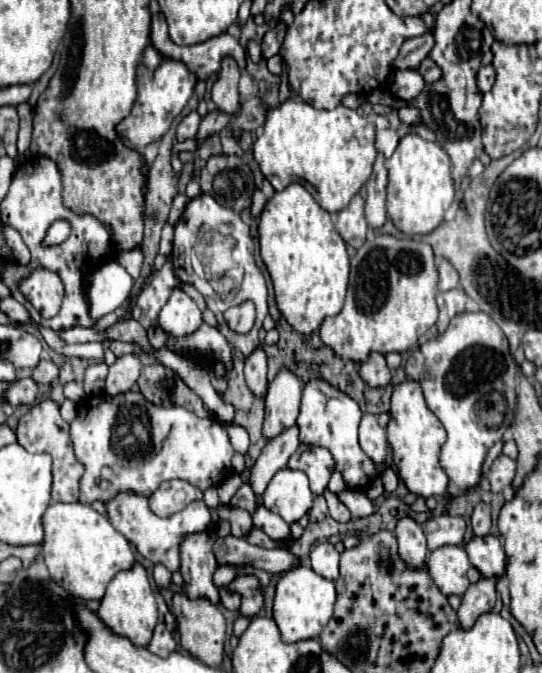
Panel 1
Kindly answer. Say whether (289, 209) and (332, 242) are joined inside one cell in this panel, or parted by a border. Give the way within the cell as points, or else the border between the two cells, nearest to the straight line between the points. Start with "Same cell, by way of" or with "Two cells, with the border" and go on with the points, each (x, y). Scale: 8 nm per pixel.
Same cell, by way of (283, 218), (289, 228), (314, 254)

